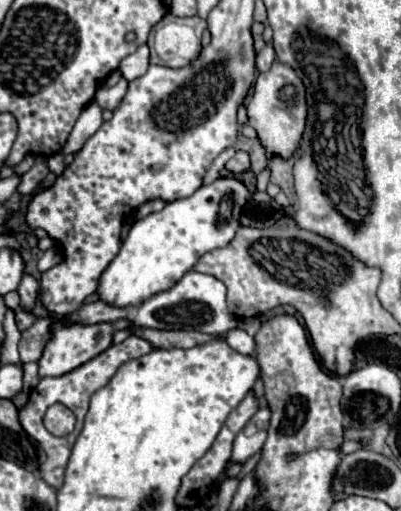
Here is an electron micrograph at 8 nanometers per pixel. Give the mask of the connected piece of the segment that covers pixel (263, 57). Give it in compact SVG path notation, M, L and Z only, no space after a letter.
M267 44L263 50L259 50L259 52L257 52L255 66L257 66L257 70L259 70L259 72L267 72L267 70L271 68L273 60L275 60L275 50L273 50L273 46L271 46L271 44Z

